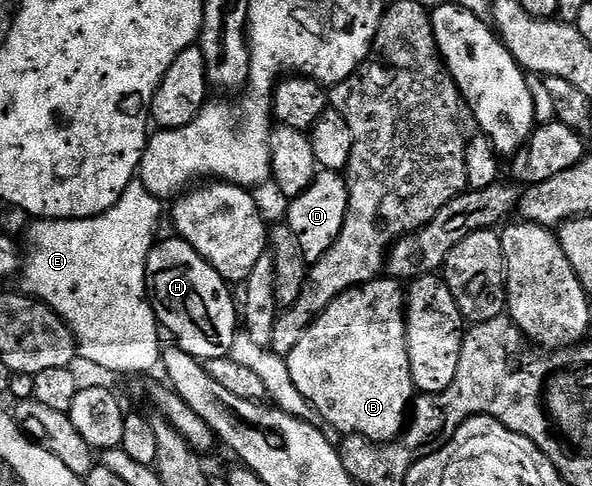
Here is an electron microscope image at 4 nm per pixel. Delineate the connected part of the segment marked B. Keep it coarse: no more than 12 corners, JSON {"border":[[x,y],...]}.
{"border":[[351,288],[285,358],[318,419],[399,439],[405,288]]}

